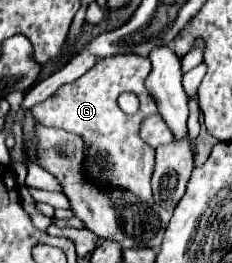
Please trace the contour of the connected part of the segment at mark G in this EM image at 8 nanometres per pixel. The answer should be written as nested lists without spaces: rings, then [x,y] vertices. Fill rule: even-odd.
[[[118,54],[118,56],[110,56],[100,60],[90,72],[86,72],[84,76],[80,76],[76,82],[66,84],[62,88],[58,88],[54,92],[54,96],[50,96],[48,100],[36,104],[32,108],[34,118],[42,124],[42,126],[56,126],[74,134],[80,134],[86,140],[86,172],[90,178],[98,178],[106,180],[114,186],[120,188],[128,188],[132,190],[140,200],[150,200],[152,198],[152,188],[150,188],[150,178],[152,178],[152,168],[154,168],[154,148],[150,148],[148,144],[144,144],[144,140],[140,138],[140,122],[142,118],[146,118],[148,114],[156,114],[156,102],[152,102],[152,96],[148,94],[148,90],[144,88],[144,80],[150,72],[150,60],[146,56],[136,56],[136,54]],[[122,92],[136,92],[140,96],[140,110],[136,114],[124,114],[118,106],[118,96]]]

